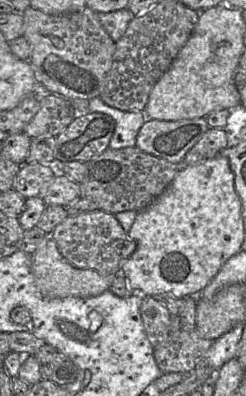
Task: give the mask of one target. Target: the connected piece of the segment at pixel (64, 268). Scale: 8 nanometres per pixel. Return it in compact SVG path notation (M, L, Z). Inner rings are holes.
M47 236L31 256L31 269L40 292L47 298L89 298L110 289L114 275L102 275L95 270L71 265L59 252L56 242Z

